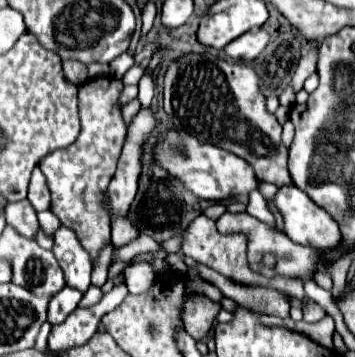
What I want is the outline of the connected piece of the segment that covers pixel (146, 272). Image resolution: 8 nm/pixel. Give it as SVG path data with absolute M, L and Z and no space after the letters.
M140 263L136 267L126 267L124 275L126 275L126 287L134 295L136 293L146 293L156 281L156 275L154 275L152 267L146 265L146 263Z

